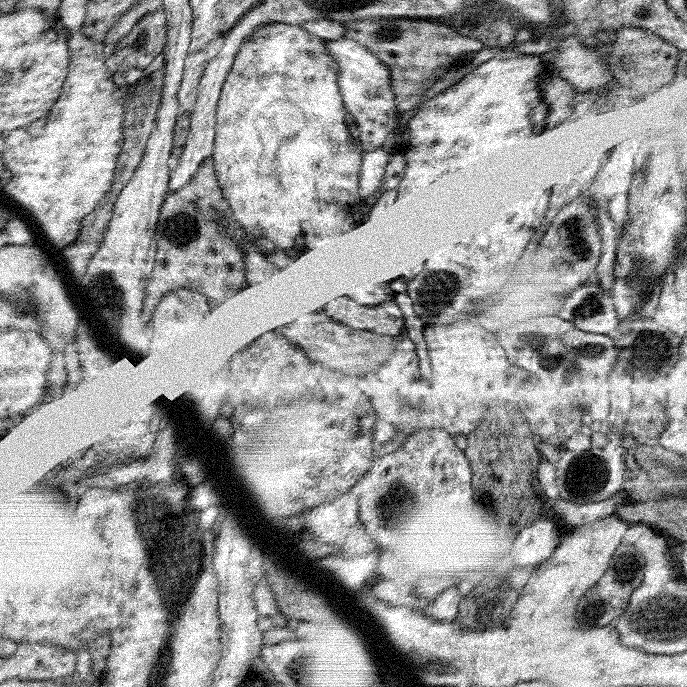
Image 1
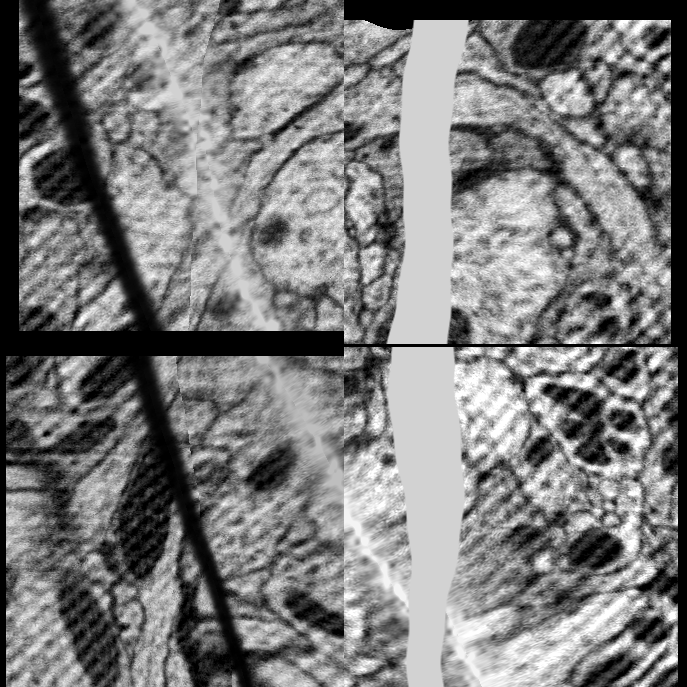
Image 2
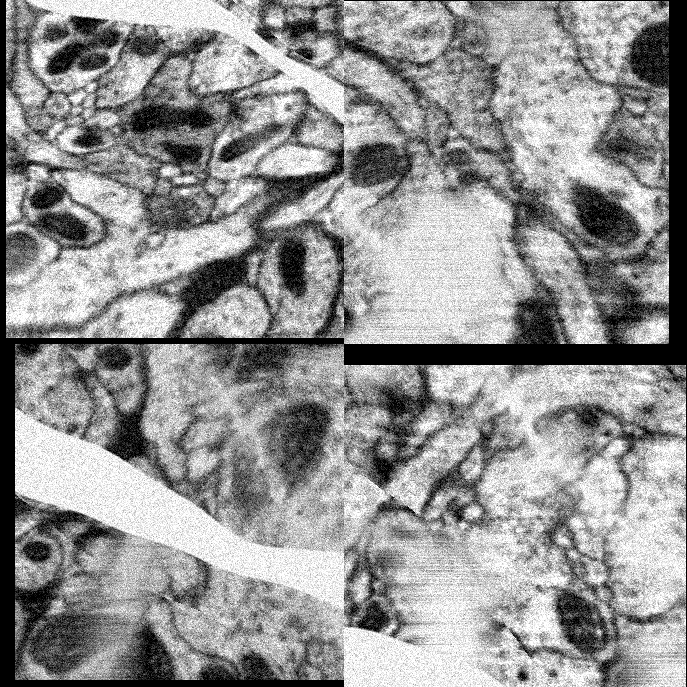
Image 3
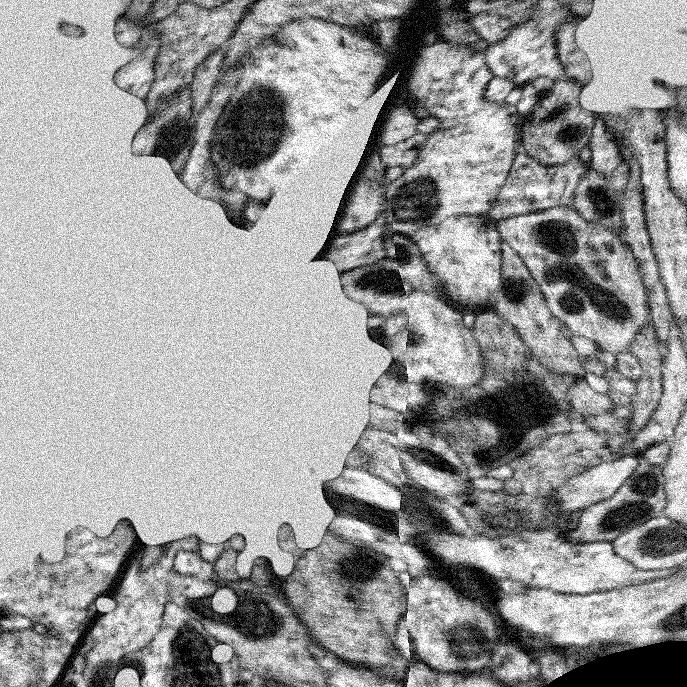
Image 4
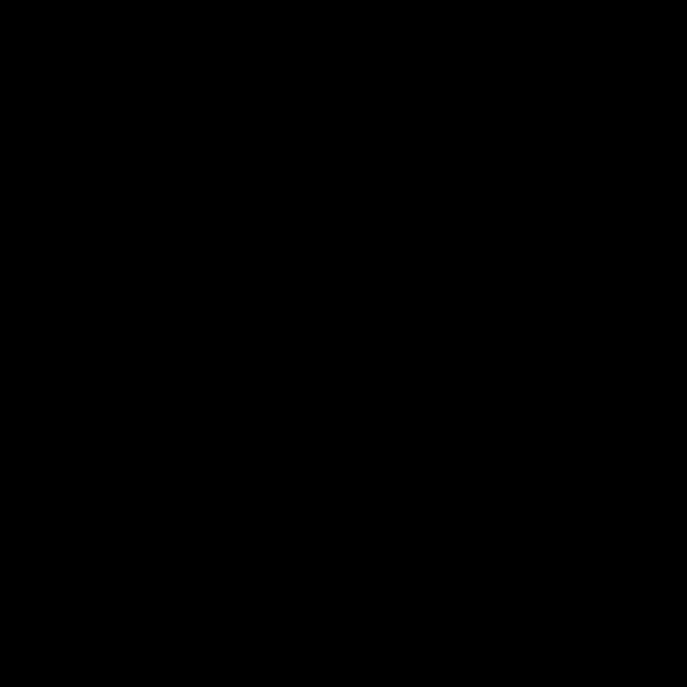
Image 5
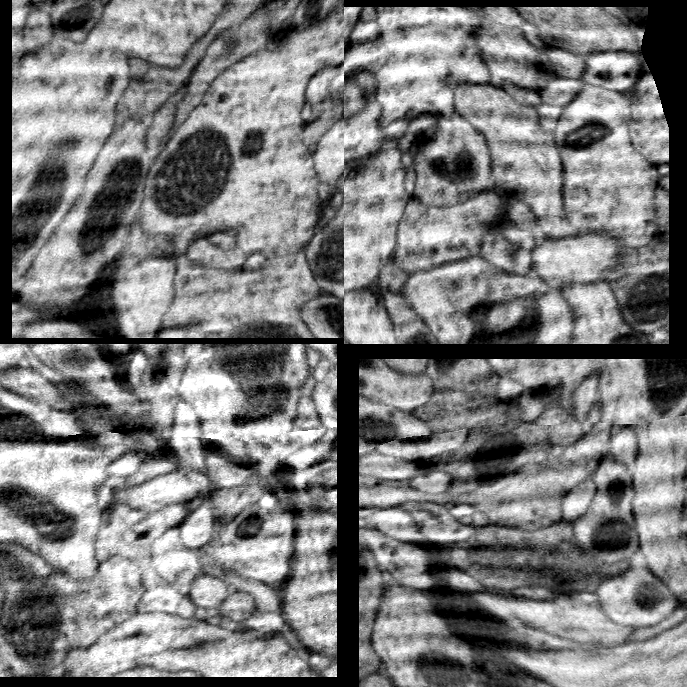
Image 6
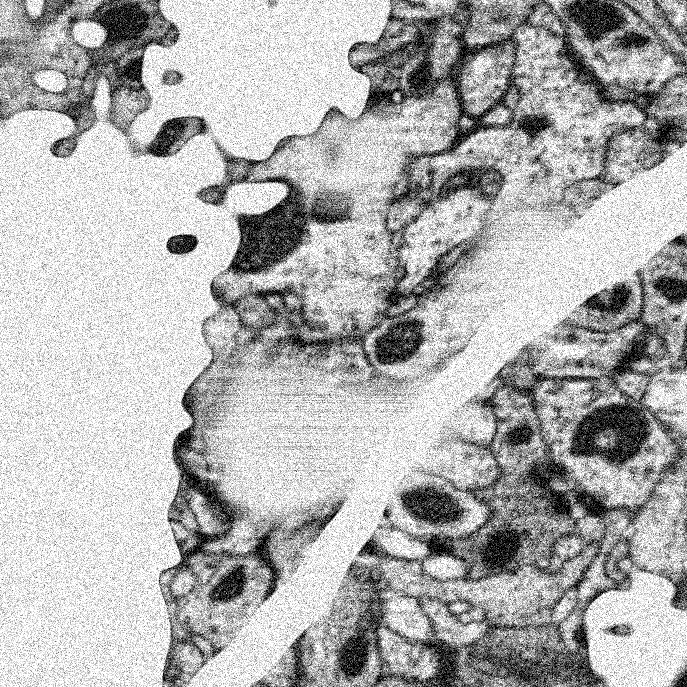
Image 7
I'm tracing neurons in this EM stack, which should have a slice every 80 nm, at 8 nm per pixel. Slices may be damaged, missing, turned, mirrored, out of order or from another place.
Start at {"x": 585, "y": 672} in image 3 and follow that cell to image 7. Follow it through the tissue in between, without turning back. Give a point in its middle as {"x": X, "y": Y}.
{"x": 475, "y": 421}

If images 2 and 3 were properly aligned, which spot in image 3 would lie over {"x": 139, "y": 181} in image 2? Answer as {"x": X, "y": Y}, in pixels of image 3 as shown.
{"x": 543, "y": 43}

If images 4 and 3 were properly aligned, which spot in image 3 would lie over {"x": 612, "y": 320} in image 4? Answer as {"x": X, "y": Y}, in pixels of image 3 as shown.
{"x": 58, "y": 78}

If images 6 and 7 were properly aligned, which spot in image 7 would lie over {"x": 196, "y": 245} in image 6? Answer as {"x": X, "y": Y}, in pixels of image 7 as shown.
{"x": 258, "y": 302}

